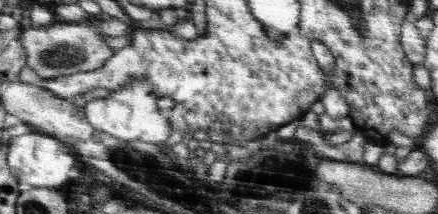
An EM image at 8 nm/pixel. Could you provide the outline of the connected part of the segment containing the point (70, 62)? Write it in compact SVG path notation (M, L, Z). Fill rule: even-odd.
M112 17L109 22L98 19L54 22L50 26L35 26L22 31L22 46L26 50L26 62L40 78L76 75L96 71L117 54L118 48L106 40L106 36L126 36L133 31L130 23Z

